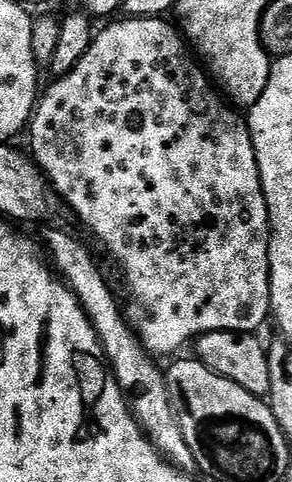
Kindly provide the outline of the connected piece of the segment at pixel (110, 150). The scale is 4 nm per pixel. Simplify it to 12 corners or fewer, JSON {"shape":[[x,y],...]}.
{"shape":[[167,19],[43,89],[30,155],[146,351],[269,323],[248,121]]}

